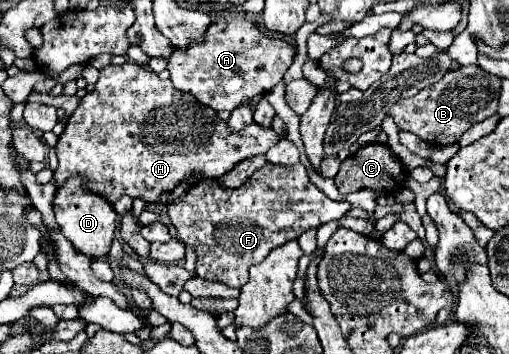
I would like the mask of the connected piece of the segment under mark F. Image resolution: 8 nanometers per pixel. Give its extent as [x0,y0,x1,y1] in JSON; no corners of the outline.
[169,163,351,287]

